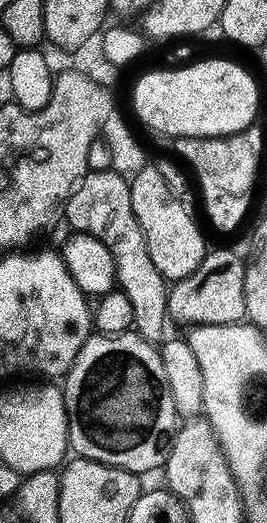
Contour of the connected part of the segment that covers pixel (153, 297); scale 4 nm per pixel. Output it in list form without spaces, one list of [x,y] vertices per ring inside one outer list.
[[[111,167],[88,173],[65,194],[64,210],[70,220],[67,222],[73,228],[83,229],[89,237],[95,237],[105,246],[116,267],[115,286],[131,297],[134,329],[148,340],[159,342],[166,333],[164,306],[167,278],[162,276],[156,263],[152,263],[140,223],[136,223],[136,215],[132,215],[132,207],[128,203],[128,179]]]

